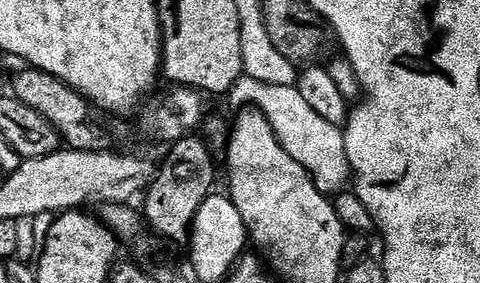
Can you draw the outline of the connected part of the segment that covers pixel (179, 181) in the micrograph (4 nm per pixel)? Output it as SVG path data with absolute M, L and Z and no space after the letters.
M196 134L173 141L169 148L171 150L162 168L157 169L152 182L145 189L142 198L142 201L144 200L142 214L147 225L151 229L153 227L152 230L159 237L185 243L191 235L191 225L196 219L202 202L213 191L216 160L203 137Z

